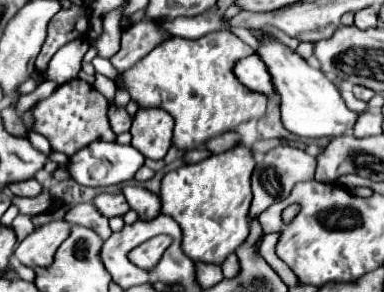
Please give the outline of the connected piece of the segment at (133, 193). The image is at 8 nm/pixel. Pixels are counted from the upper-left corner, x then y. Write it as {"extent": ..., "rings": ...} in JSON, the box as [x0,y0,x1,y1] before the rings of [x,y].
{"extent":[124,186,160,222],"rings":[[[126,186],[124,188],[124,196],[130,204],[130,208],[138,214],[140,220],[148,222],[152,218],[160,216],[160,198],[156,194],[150,194],[148,190],[140,188],[140,186]]]}

